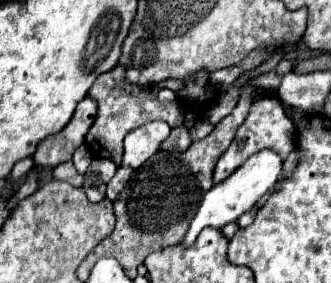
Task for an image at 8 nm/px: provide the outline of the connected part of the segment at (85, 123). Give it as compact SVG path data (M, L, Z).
M91 97L79 101L71 121L61 133L55 133L39 143L33 159L37 169L53 169L59 163L65 163L73 157L75 149L85 141L87 131L91 129L97 117L97 103Z

